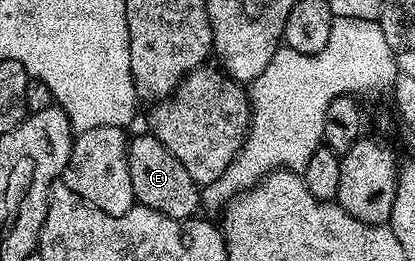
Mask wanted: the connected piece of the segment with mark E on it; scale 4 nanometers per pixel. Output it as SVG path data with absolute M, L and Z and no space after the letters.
M143 134L129 141L126 149L128 174L132 176L132 194L141 207L151 208L173 220L189 220L200 208L200 185L188 178L188 170L155 136Z

